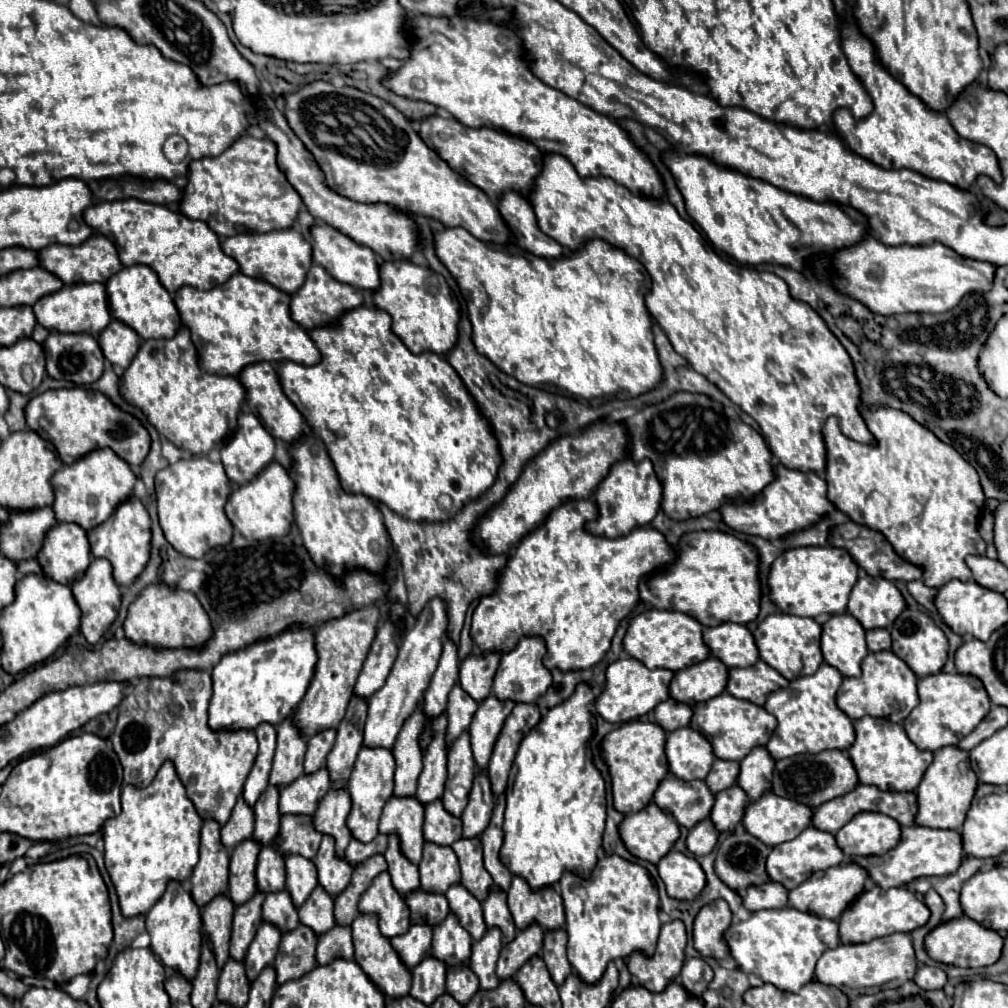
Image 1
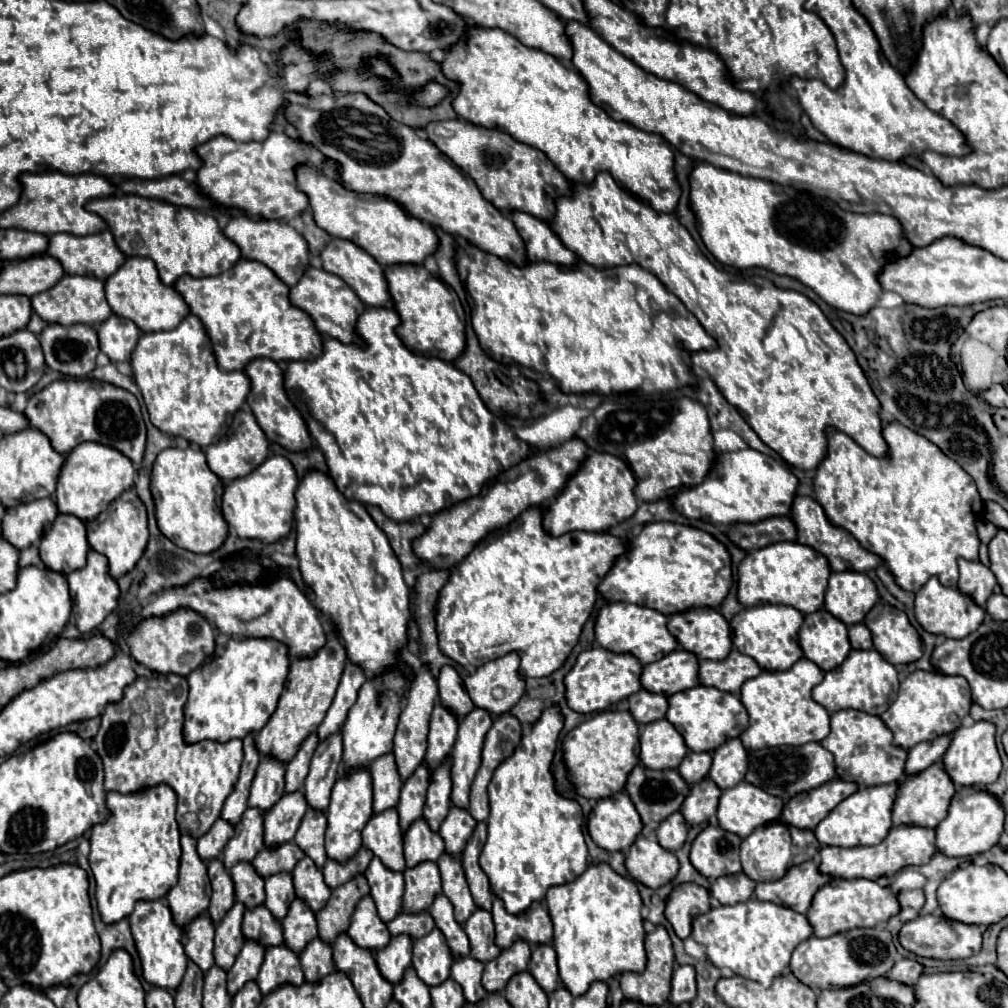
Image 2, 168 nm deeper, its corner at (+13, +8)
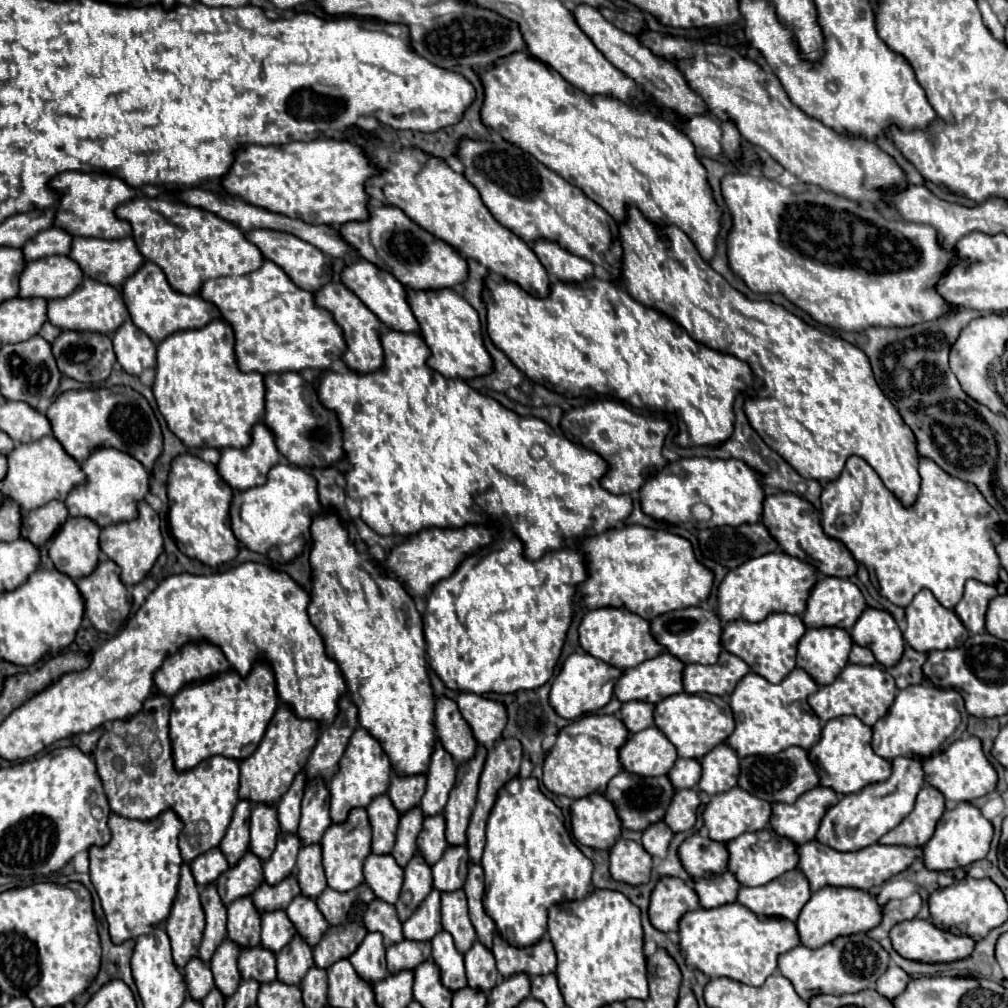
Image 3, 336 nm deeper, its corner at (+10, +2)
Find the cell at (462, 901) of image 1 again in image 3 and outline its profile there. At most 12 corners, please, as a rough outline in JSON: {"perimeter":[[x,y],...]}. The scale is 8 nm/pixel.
{"perimeter":[[452,936],[432,938],[432,960],[450,992],[466,988],[464,956]]}

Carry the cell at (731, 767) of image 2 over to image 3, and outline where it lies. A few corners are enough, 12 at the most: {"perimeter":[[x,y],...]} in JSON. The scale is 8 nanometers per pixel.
{"perimeter":[[728,744],[704,754],[700,790],[728,792],[738,782],[740,758]]}

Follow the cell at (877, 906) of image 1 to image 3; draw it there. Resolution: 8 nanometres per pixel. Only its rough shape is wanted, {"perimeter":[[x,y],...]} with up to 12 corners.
{"perimeter":[[824,886],[796,928],[806,948],[868,932],[882,920],[876,898]]}

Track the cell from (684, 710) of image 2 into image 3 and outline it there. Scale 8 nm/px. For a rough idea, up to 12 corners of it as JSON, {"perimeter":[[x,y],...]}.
{"perimeter":[[674,694],[656,728],[680,758],[700,760],[734,728],[728,702]]}

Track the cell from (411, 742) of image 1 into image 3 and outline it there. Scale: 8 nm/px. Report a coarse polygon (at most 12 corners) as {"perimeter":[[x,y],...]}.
{"perimeter":[[382,794],[366,812],[372,854],[392,854],[398,810]]}

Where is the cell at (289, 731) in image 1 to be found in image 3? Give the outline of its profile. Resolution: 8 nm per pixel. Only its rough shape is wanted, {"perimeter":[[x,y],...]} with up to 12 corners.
{"perimeter":[[254,804],[250,848],[268,860],[276,848],[276,808]]}

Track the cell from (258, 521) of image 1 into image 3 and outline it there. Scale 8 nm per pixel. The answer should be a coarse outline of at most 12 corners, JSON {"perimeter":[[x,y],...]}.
{"perimeter":[[292,464],[232,500],[236,538],[296,560],[322,512],[318,482]]}

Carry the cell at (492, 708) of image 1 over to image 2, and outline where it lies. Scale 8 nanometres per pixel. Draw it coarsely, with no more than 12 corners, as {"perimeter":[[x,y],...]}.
{"perimeter":[[473,708],[451,750],[451,800],[469,806],[491,714]]}

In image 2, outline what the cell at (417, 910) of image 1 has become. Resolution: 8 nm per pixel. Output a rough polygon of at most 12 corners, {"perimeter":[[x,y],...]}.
{"perimeter":[[429,910],[399,912],[387,928],[391,936],[421,938],[433,930]]}

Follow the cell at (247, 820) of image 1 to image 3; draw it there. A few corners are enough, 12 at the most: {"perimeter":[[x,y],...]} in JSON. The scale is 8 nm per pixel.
{"perimeter":[[218,848],[190,862],[200,886],[216,882],[228,868]]}

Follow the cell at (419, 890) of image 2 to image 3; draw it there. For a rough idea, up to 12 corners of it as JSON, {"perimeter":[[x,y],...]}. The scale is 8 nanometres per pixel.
{"perimeter":[[432,890],[404,922],[406,940],[442,932],[440,892]]}

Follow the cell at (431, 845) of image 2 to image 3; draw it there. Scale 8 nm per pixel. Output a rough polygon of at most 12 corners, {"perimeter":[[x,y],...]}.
{"perimeter":[[416,854],[396,902],[402,922],[432,890],[432,870]]}

